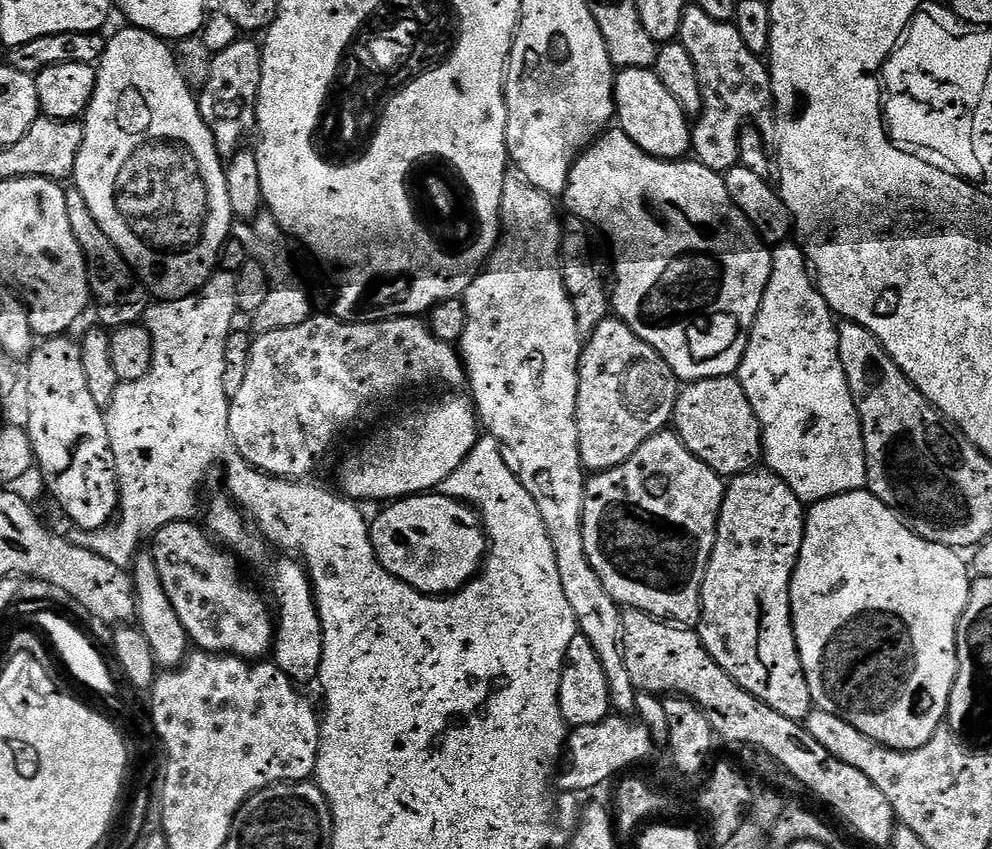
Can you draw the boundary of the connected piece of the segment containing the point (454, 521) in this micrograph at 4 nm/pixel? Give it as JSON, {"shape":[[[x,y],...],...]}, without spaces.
{"shape":[[[439,494],[405,496],[387,505],[388,508],[370,524],[372,545],[376,559],[390,574],[406,582],[414,590],[427,596],[447,596],[468,585],[479,573],[488,554],[488,538],[484,535],[482,521],[475,511],[462,500]]]}

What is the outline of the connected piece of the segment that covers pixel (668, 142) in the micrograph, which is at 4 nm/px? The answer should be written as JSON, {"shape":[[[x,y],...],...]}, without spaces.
{"shape":[[[626,68],[617,75],[615,119],[618,121],[619,131],[629,136],[646,154],[657,156],[659,160],[678,160],[692,152],[693,125],[690,123],[690,117],[682,110],[682,106],[678,106],[674,94],[670,94],[670,90],[662,86],[653,69]]]}

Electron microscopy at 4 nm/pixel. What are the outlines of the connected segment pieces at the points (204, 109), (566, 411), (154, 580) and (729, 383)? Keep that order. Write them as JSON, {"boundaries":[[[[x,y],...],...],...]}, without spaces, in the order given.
{"boundaries":[[[[241,38],[234,42],[234,46],[230,46],[226,50],[215,53],[210,66],[210,79],[206,81],[206,86],[199,89],[198,103],[200,113],[206,122],[206,126],[210,126],[210,130],[214,134],[214,142],[216,149],[221,158],[230,158],[235,152],[239,152],[244,140],[248,135],[257,131],[256,126],[256,103],[260,97],[260,83],[262,82],[262,58],[264,57],[262,48],[255,44],[250,38]]],[[[509,167],[502,186],[500,243],[486,267],[472,279],[472,284],[462,297],[468,325],[460,339],[458,351],[464,362],[467,387],[472,387],[470,399],[476,405],[476,415],[483,431],[500,441],[514,461],[517,478],[522,486],[526,486],[530,498],[538,502],[538,514],[542,514],[542,522],[546,522],[546,534],[550,534],[550,546],[554,546],[562,590],[570,601],[570,610],[574,610],[576,615],[579,635],[590,638],[590,646],[594,646],[594,654],[598,654],[598,662],[602,662],[602,670],[606,670],[613,709],[620,714],[632,714],[636,710],[638,689],[634,682],[630,682],[630,673],[624,661],[622,608],[614,602],[614,598],[610,598],[610,594],[606,594],[602,578],[594,574],[594,566],[590,566],[590,558],[586,558],[586,469],[580,461],[576,425],[582,337],[578,330],[573,297],[569,296],[564,285],[564,269],[560,258],[562,220],[556,217],[556,204],[553,197],[530,183],[519,168]]],[[[141,551],[134,561],[131,573],[136,591],[135,623],[140,632],[146,634],[146,642],[150,642],[150,650],[154,650],[154,658],[161,669],[180,667],[190,655],[190,641],[186,634],[186,626],[182,626],[174,606],[170,606],[166,577],[157,557],[155,560],[150,553]]],[[[735,375],[685,383],[676,399],[672,424],[686,450],[706,462],[721,478],[741,476],[761,463],[764,443],[760,440],[760,423]]]]}

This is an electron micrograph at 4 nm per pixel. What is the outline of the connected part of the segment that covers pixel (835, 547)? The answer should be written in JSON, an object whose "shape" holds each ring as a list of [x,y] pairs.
{"shape":[[[861,490],[831,496],[817,500],[807,509],[804,522],[804,541],[796,569],[792,575],[792,629],[796,635],[796,645],[800,651],[800,661],[810,686],[810,694],[815,707],[830,714],[838,714],[854,730],[862,730],[866,738],[885,744],[899,752],[918,750],[934,738],[934,734],[945,723],[948,714],[948,703],[958,670],[958,650],[956,649],[956,627],[964,613],[968,595],[972,589],[970,568],[959,551],[941,544],[930,542],[916,532],[909,530],[908,525],[894,511],[883,504],[872,492]]]}

